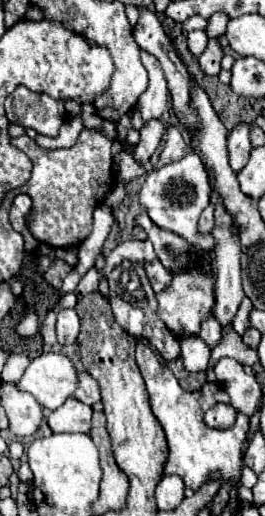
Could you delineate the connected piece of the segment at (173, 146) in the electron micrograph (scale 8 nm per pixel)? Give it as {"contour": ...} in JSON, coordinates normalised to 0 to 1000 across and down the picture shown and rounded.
{"contour":[[[642,242],[642,246],[626,246],[626,285],[619,285],[611,300],[604,300],[596,320],[626,320],[642,312],[664,312],[664,308],[694,304],[709,293],[717,293],[717,281],[694,277],[679,254]]]}

